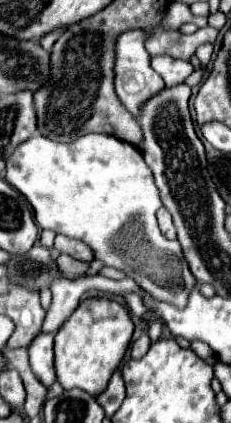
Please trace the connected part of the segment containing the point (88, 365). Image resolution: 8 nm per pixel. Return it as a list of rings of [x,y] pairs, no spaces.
[[[90,298],[84,300],[74,314],[66,320],[66,324],[58,330],[54,340],[54,370],[56,380],[64,390],[80,388],[90,396],[98,396],[110,382],[110,376],[120,366],[130,340],[132,340],[134,324],[130,320],[128,310],[106,298]]]

